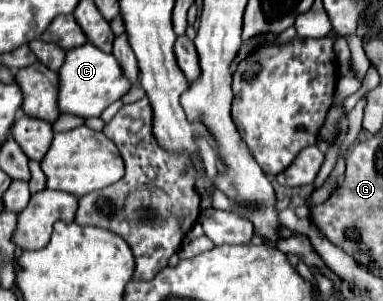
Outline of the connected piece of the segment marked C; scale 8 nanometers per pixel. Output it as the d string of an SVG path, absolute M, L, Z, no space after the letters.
M92 44L68 50L62 68L58 70L58 110L60 114L76 114L82 118L100 116L106 106L120 100L130 90L128 78L120 72L120 66L112 54L98 50Z

